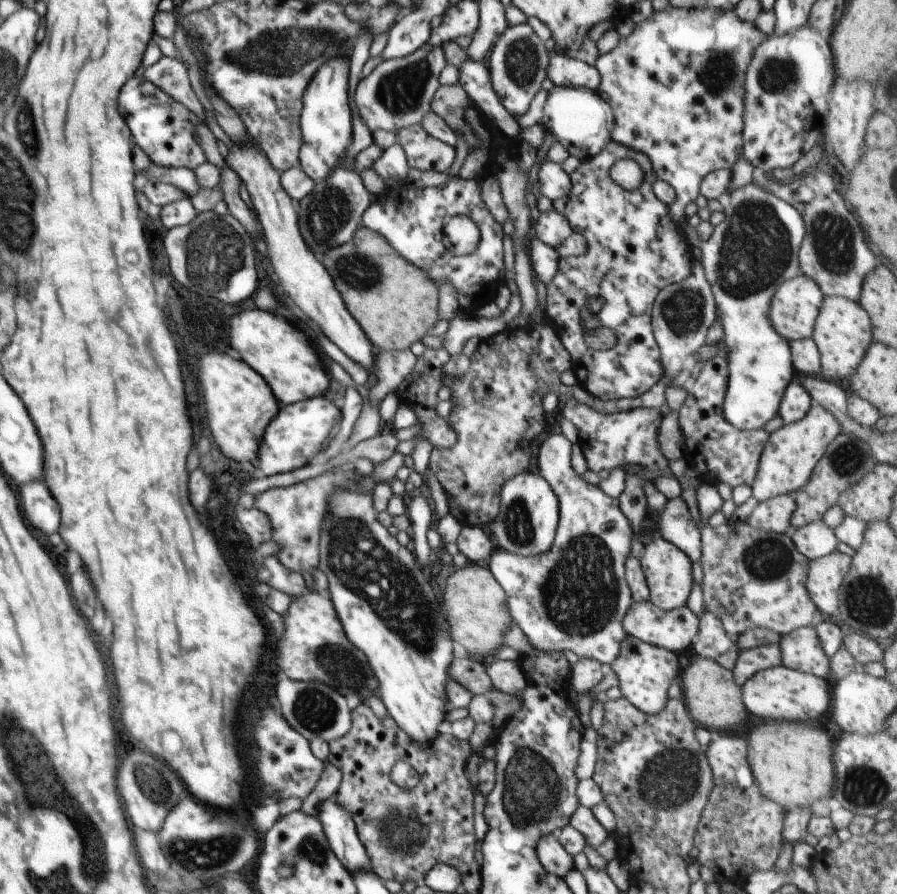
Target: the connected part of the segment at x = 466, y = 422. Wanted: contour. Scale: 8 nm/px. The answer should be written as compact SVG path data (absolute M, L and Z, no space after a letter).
M514 324L511 327L480 340L473 352L468 372L464 378L448 377L443 374L444 394L453 400L454 408L450 413L448 422L456 431L457 441L453 447L447 450L435 448L431 452L428 468L434 473L442 488L446 492L449 502L449 513L456 518L462 527L488 526L499 513L501 488L503 484L516 475L528 471L530 460L514 460L518 454L514 454L514 448L520 448L520 444L514 444L514 438L528 440L529 443L540 434L546 426L546 417L542 407L542 398L548 392L554 391L563 398L574 397L578 402L587 404L604 414L612 414L618 411L631 411L642 408L662 408L666 403L664 390L672 384L672 377L664 375L652 388L636 398L603 401L590 395L579 384L569 387L560 381L560 375L570 368L571 356L552 326L542 324L531 326Z

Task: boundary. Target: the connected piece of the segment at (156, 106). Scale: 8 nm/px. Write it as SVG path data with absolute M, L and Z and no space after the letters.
M130 78L118 98L118 112L126 116L134 142L148 155L152 163L163 167L184 167L194 170L206 162L195 132L202 121L190 109L145 78Z

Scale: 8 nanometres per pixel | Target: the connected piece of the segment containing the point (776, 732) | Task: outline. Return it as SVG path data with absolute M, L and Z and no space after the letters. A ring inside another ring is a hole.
M800 721L766 722L754 728L748 741L747 759L751 766L760 792L770 800L777 802L786 812L793 808L811 808L820 799L833 796L835 770L833 765L834 740L826 736L824 730L808 726Z

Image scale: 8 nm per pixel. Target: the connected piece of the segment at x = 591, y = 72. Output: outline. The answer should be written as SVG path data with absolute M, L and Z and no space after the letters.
M556 50L549 52L547 78L555 86L582 87L596 92L601 83L599 70L585 62L568 57Z

